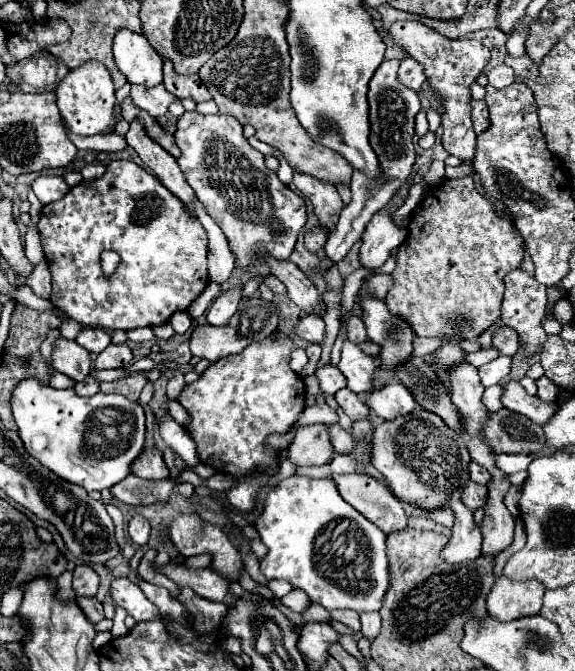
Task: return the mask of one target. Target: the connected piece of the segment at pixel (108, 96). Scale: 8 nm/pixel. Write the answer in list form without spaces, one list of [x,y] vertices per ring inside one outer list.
[[[87,61],[85,65],[73,69],[67,73],[67,77],[57,87],[57,105],[61,109],[63,121],[67,123],[69,131],[75,135],[97,135],[97,133],[109,133],[117,119],[113,115],[115,111],[115,87],[111,81],[109,71],[105,65],[97,61]]]

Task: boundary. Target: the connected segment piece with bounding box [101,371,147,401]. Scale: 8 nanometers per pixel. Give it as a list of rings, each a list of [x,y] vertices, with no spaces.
[[[139,371],[139,373],[129,373],[117,381],[103,381],[101,391],[103,393],[117,393],[117,395],[123,395],[131,401],[137,401],[145,383],[147,383],[147,375],[143,371]]]

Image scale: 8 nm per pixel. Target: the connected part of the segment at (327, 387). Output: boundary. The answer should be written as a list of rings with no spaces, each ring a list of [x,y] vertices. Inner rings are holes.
[[[331,363],[325,365],[325,367],[319,367],[319,369],[315,371],[315,375],[317,375],[317,379],[319,379],[321,391],[327,393],[327,395],[335,395],[339,389],[347,387],[345,375],[343,375],[337,367],[333,367]]]

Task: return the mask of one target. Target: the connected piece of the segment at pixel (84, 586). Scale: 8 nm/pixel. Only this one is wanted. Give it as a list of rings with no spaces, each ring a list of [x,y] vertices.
[[[77,565],[73,571],[73,589],[77,597],[95,597],[99,575],[89,565]]]

